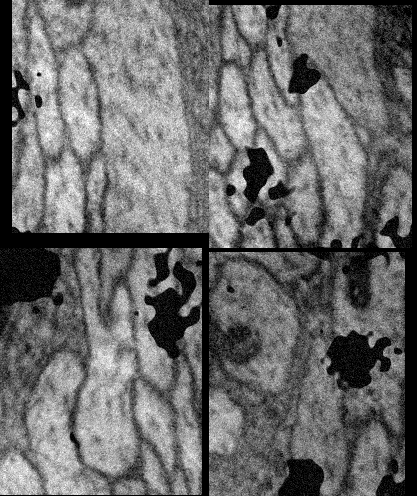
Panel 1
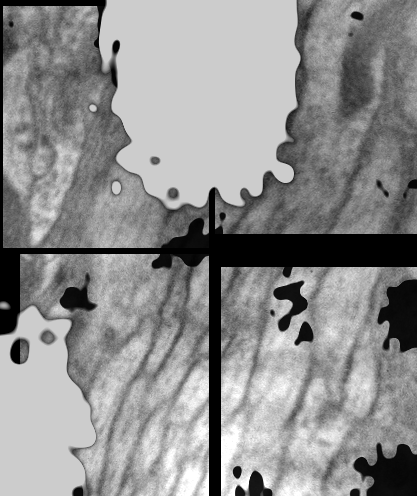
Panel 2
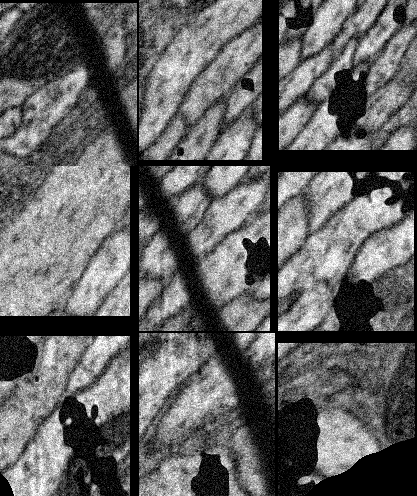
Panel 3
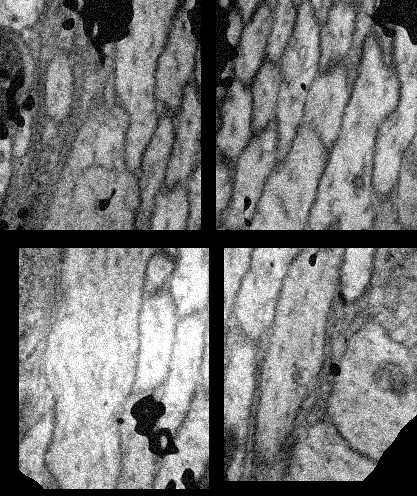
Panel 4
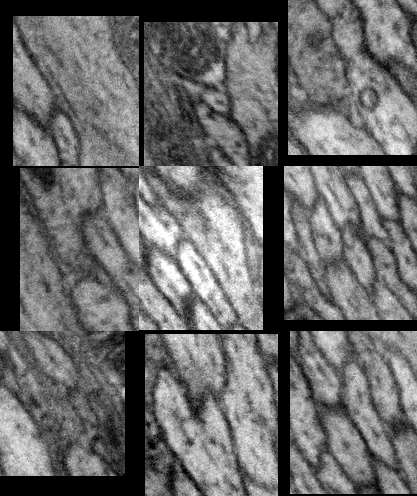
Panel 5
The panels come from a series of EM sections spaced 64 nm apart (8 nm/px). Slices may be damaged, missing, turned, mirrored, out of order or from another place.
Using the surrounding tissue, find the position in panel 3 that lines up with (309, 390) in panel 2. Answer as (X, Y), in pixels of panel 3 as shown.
(289, 264)

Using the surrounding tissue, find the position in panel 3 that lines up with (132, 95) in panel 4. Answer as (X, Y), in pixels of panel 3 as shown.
(151, 103)

